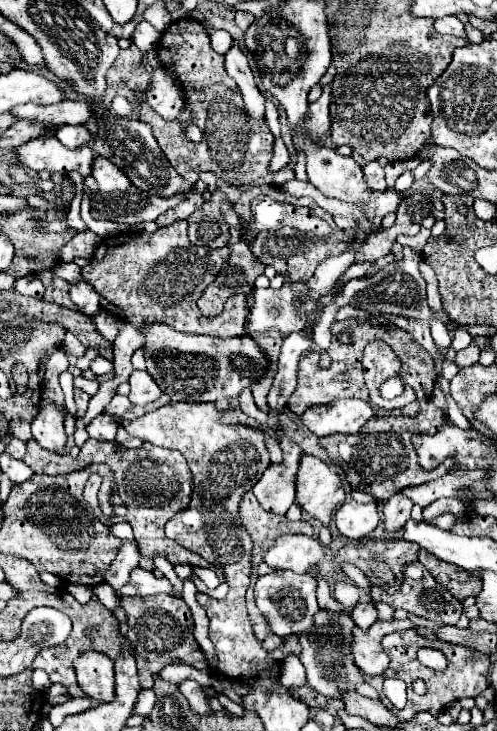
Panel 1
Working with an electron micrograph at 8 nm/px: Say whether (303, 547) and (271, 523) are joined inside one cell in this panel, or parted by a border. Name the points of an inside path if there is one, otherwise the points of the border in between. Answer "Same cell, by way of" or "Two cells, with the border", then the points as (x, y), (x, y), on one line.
Two cells, with the border (264, 561), (264, 556), (268, 553), (270, 546), (272, 546), (272, 544), (280, 536), (285, 536), (286, 534), (301, 534), (313, 537)

